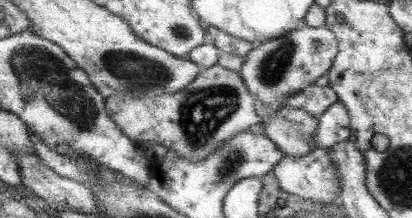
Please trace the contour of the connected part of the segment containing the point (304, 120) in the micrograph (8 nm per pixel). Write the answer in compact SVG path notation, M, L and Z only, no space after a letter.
M284 106L266 119L265 133L288 157L304 157L318 147L319 117L293 106Z

